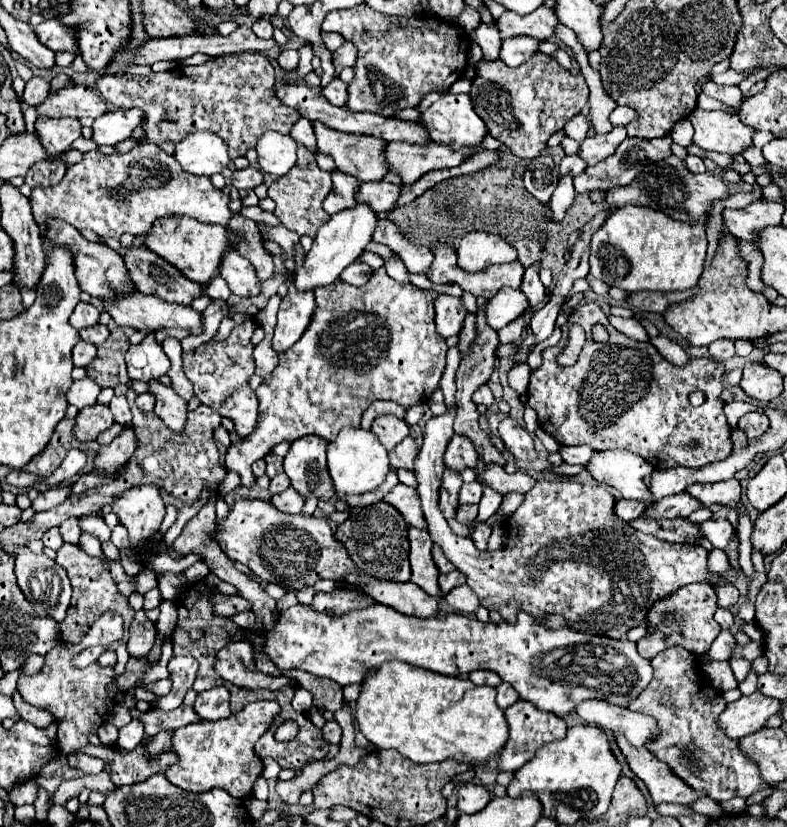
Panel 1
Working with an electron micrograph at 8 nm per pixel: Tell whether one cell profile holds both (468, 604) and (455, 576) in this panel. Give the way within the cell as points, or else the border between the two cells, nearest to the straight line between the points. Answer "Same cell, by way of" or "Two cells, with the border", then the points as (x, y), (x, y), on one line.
Two cells, with the border (444, 597), (446, 594), (448, 594), (449, 591), (452, 591), (455, 587), (466, 584)

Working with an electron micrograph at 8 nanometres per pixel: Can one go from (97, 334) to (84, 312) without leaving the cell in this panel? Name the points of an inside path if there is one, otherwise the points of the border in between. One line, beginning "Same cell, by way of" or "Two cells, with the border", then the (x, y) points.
Two cells, with the border (78, 330), (87, 327), (92, 327), (93, 325), (96, 325), (99, 322)

